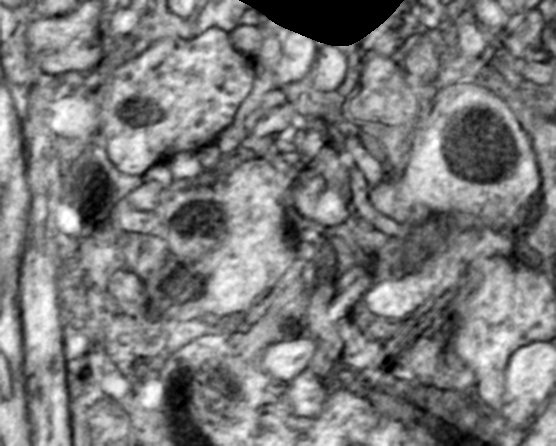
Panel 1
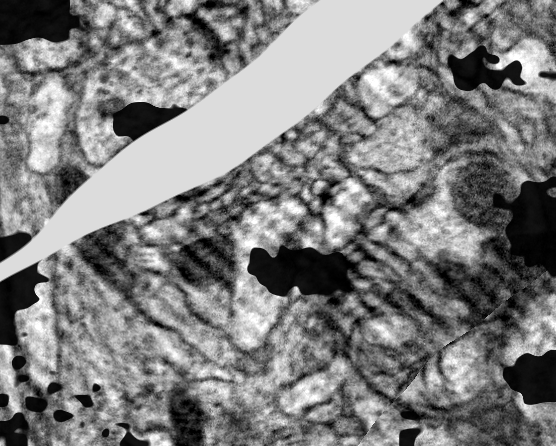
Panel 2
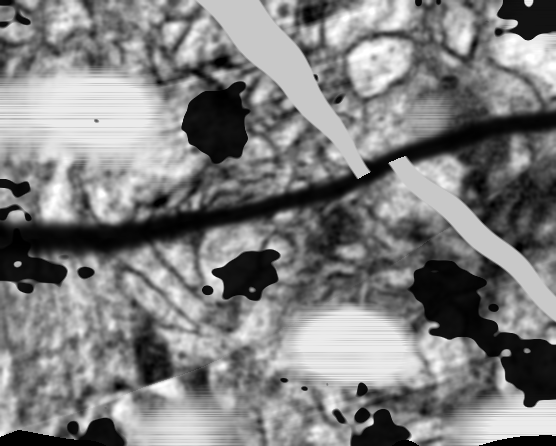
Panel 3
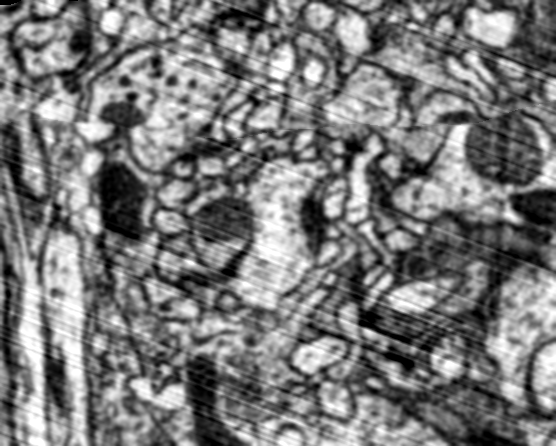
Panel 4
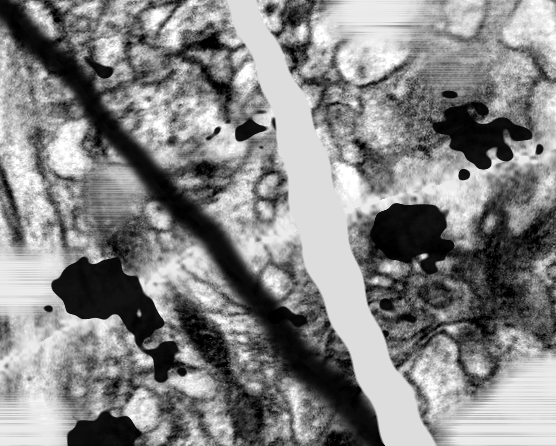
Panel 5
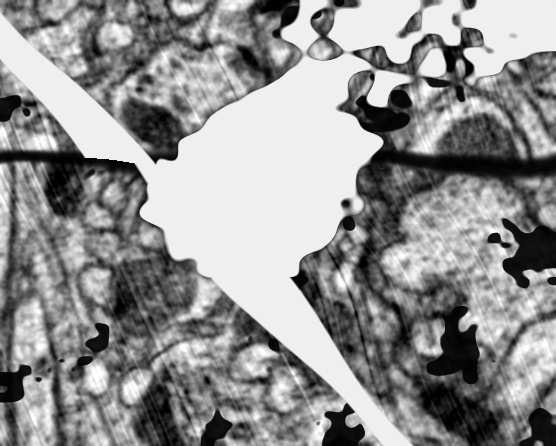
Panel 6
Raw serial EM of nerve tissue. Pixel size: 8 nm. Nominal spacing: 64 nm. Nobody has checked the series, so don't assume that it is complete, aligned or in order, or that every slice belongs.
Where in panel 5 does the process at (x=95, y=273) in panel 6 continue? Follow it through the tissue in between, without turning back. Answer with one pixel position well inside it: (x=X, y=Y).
(x=211, y=297)

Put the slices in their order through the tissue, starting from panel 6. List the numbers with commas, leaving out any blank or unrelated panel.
6, 1, 4, 2, 3, 5

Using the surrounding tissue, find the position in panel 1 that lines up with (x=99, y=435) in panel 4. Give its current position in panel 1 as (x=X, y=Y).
(x=78, y=437)

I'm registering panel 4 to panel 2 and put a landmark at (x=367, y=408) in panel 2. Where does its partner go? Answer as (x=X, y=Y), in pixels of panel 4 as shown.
(x=387, y=368)

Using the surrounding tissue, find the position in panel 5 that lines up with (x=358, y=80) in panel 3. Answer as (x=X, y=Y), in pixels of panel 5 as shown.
(x=349, y=71)

